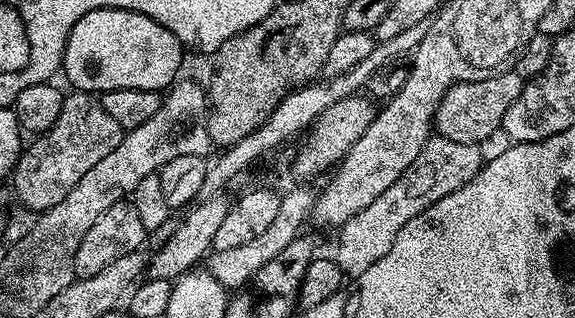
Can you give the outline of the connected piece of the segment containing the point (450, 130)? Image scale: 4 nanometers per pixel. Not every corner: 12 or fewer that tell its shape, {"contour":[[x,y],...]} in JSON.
{"contour":[[508,68],[454,84],[435,133],[479,144],[503,127],[525,81]]}

